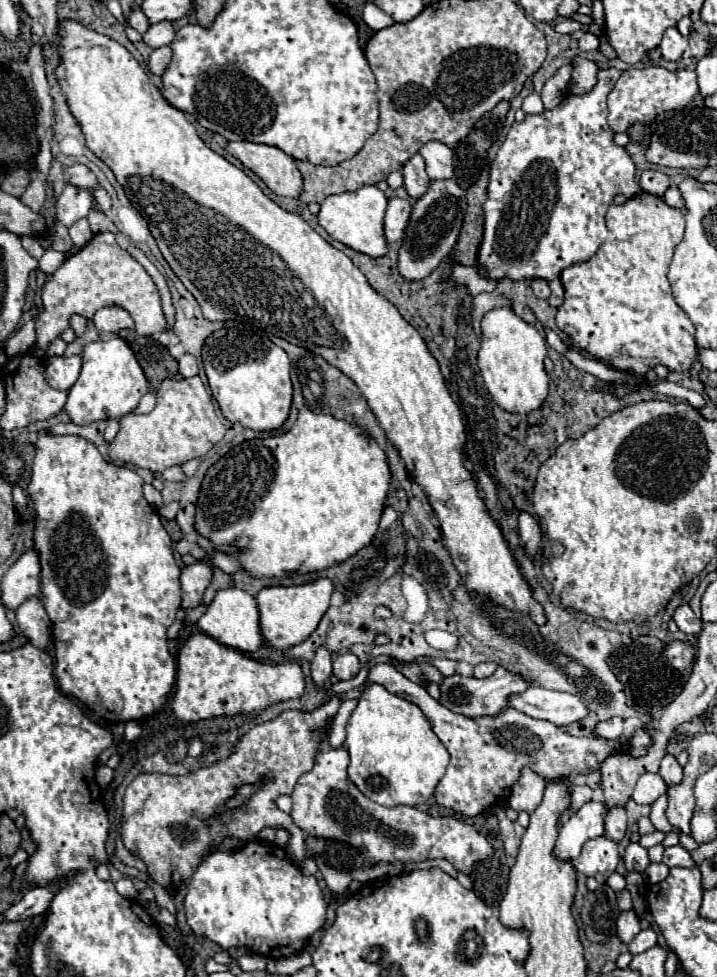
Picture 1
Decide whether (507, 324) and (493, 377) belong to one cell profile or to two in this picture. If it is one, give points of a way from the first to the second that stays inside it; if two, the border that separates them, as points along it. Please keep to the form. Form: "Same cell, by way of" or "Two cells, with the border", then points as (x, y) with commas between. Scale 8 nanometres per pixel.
Same cell, by way of (498, 345), (491, 358)

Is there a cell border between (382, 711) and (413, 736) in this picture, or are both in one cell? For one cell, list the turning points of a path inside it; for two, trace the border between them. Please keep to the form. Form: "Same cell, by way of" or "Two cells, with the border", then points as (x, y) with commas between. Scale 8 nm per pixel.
Same cell, by way of (401, 719)

